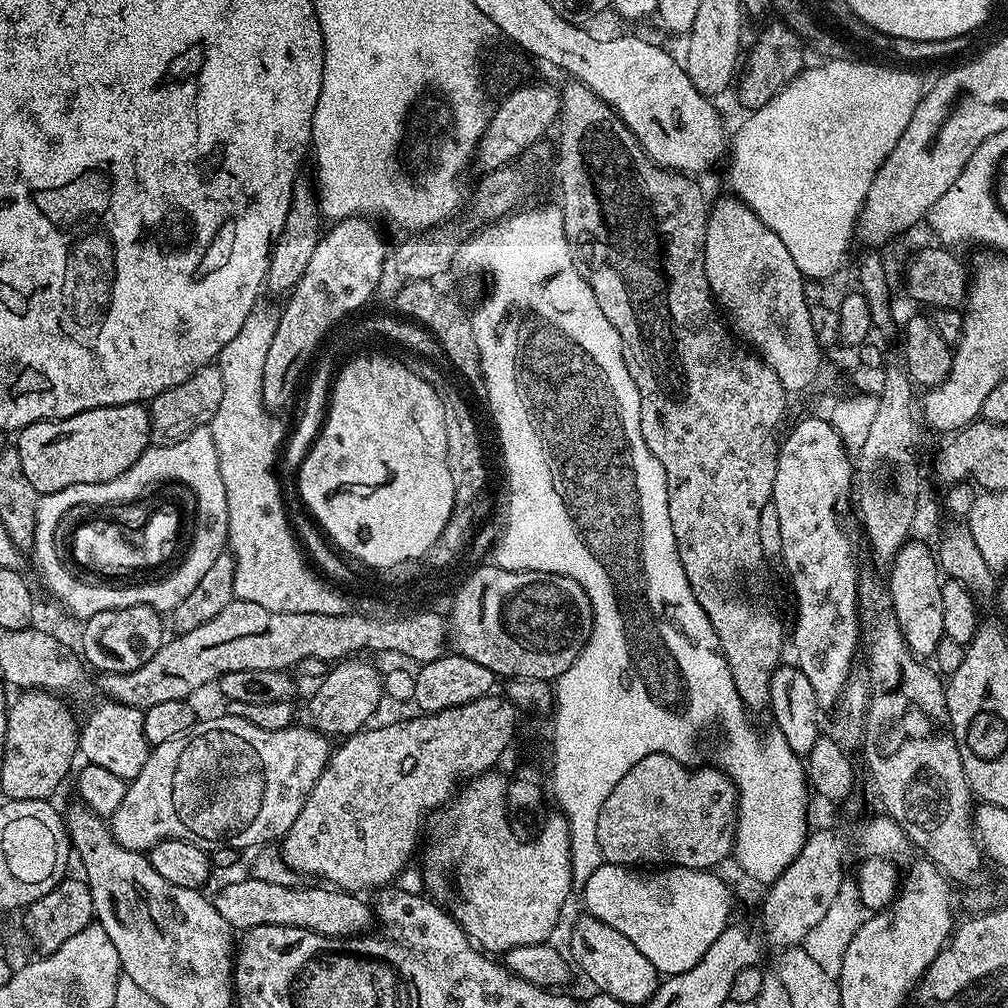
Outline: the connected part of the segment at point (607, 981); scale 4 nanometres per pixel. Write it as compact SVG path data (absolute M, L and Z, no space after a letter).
M587 914L581 916L572 928L570 956L575 967L584 971L585 978L596 987L597 993L614 998L625 1006L643 1006L658 987L658 973L650 958L646 958L626 934L614 930L614 926L606 926L606 922Z

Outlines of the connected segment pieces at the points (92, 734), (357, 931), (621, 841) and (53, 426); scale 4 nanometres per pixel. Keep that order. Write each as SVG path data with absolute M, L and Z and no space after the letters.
M105 699L79 725L80 742L78 752L87 763L102 766L110 770L110 774L118 774L126 782L130 782L146 766L146 758L150 745L144 733L144 714L141 709L116 701Z
M249 878L242 882L233 883L231 886L224 886L211 897L211 902L218 910L218 914L222 914L222 918L226 918L228 925L240 934L250 931L254 926L294 926L295 928L305 928L311 932L317 932L323 936L341 938L358 936L369 931L368 923L373 923L374 912L369 901L368 904L364 901L367 899L351 892L333 890L328 886L320 886L324 888L300 887L271 885L270 882Z
M647 756L642 758L642 762L631 765L627 774L610 790L610 798L602 806L598 814L598 826L595 832L598 834L598 846L600 853L604 855L605 861L609 864L627 864L629 866L675 866L677 868L699 868L701 870L712 870L724 859L733 855L736 847L736 810L738 801L736 798L736 788L732 780L725 772L720 771L715 766L700 766L693 770L689 765L678 762L669 756Z
M143 403L119 404L86 410L61 420L34 422L15 433L14 447L22 460L22 473L38 493L49 496L75 484L105 484L118 478L118 474L130 470L130 466L134 466L134 462L138 462L140 455L149 448L151 435L150 418Z

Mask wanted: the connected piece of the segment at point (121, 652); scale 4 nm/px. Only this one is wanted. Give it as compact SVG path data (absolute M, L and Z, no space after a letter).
M149 604L102 610L94 614L82 624L84 633L80 636L80 644L84 647L83 659L89 665L92 663L101 674L138 670L138 666L150 662L150 658L158 654L161 644L165 643L164 624L160 620L163 620L161 613Z

